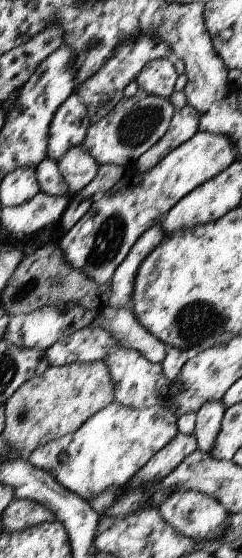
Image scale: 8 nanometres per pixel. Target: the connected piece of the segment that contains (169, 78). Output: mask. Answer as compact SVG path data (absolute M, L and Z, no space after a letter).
M173 57L155 59L147 63L139 72L137 85L151 95L168 98L173 92L178 78Z

